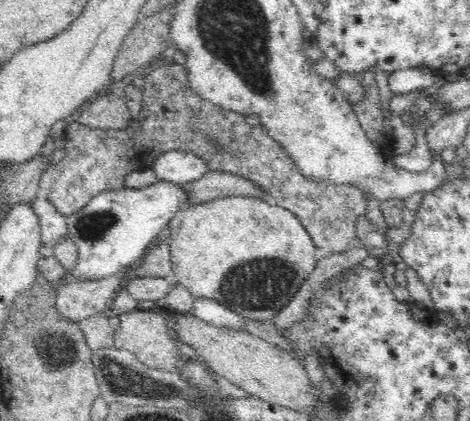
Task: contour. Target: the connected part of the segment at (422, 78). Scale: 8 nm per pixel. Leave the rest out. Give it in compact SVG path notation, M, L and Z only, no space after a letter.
M425 66L395 70L388 77L389 88L394 95L425 90L435 83L440 83L439 78L433 74L433 70Z

